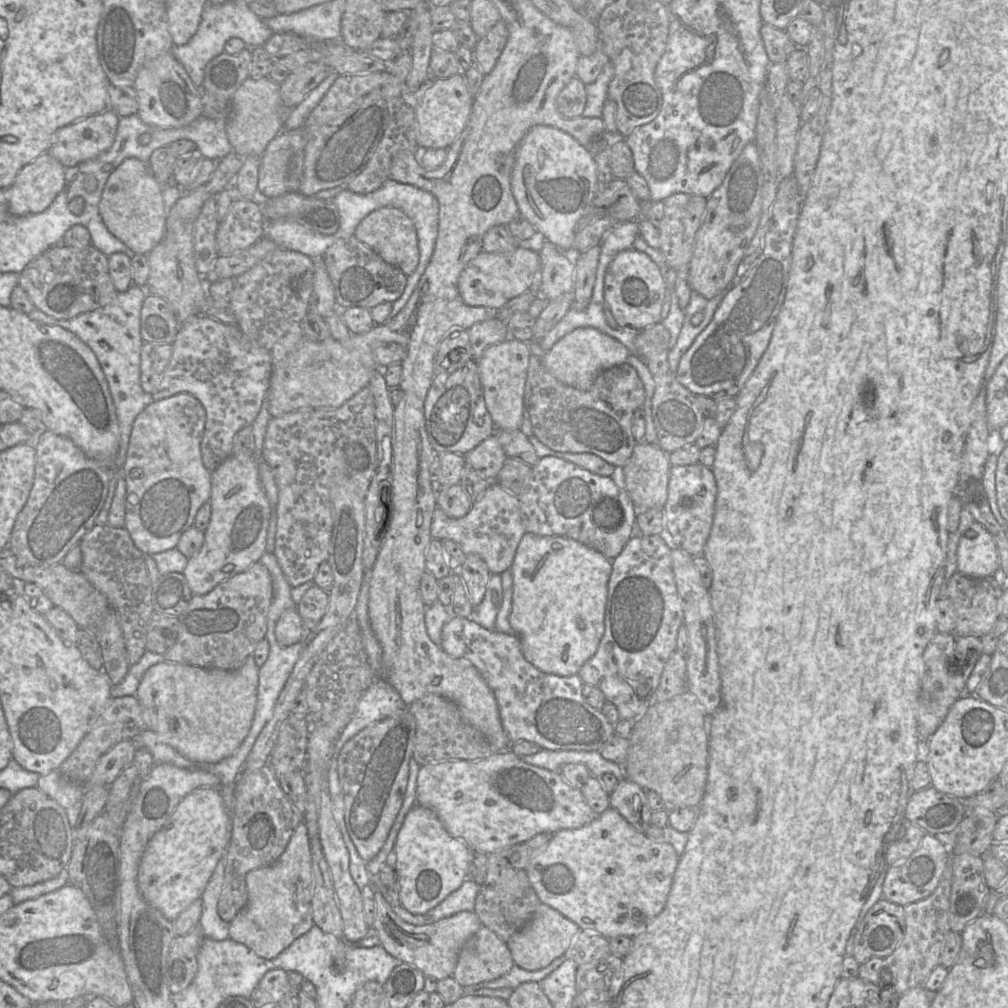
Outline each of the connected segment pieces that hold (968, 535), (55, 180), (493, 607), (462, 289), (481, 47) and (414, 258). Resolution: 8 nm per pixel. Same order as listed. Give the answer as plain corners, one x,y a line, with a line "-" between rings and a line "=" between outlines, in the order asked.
974,521
960,538
957,570
973,578
1000,576
1000,557
991,534
=
44,152
26,164
17,174
13,184
5,189
8,210
14,216
37,214
45,211
63,189
65,167
49,152
=
491,574
481,603
474,608
472,619
483,628
495,629
495,621
503,599
502,578
500,574
=
520,246
510,253
489,253
482,250
461,272
458,290
463,302
469,306
498,309
527,290
537,292
539,269
539,254
532,250
=
501,19
484,37
479,38
473,49
473,58
484,76
494,68
507,39
508,29
=
382,207
368,214
356,227
354,237
377,253
385,262
411,275
419,262
416,230
411,219
400,209

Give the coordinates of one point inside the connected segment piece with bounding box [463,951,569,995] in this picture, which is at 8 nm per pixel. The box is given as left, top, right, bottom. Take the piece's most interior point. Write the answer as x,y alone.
516,976

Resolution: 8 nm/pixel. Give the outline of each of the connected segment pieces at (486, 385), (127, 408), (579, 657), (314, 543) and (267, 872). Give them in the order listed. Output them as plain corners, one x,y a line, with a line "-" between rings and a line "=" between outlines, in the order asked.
509,337
487,347
476,360
486,408
496,429
519,430
522,425
524,388
530,355
527,342
=
132,284
127,291
117,293
110,304
71,319
55,319
36,308
27,314
31,320
72,332
95,354
107,380
119,426
119,445
111,470
123,467
134,420
150,401
140,383
140,353
144,343
140,335
140,312
144,298
141,287
=
525,533
511,565
512,610
510,625
520,641
525,659
538,670
563,677
578,674
582,665
597,651
605,630
608,581
612,560
569,537
=
369,386
364,387
342,406
335,409
305,408
271,417
268,422
262,456
270,466
278,488
277,531
273,551
283,575
291,587
312,581
319,565
327,561
333,526
330,488
334,475
346,475
364,499
377,461
375,403
=
300,822
293,832
284,852
271,865
251,870
245,877
248,903
229,923
229,938
244,944
259,957
274,959
291,943
307,933
313,926
312,896
313,871
311,867
310,839
304,822

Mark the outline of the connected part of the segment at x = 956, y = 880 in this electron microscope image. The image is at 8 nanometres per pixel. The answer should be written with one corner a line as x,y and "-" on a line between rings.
970,853
951,854
953,880
950,896
949,926
961,933
967,924
980,916
991,889
986,883
984,860

